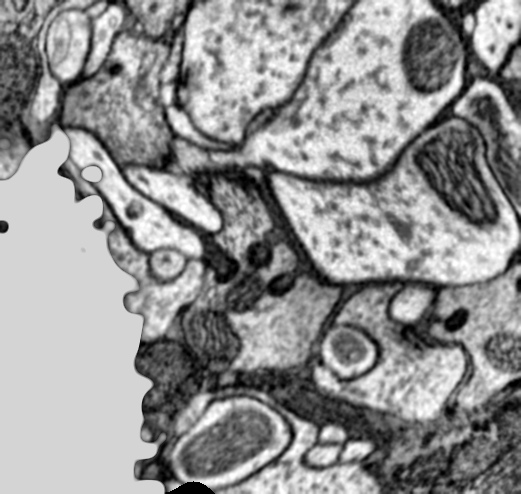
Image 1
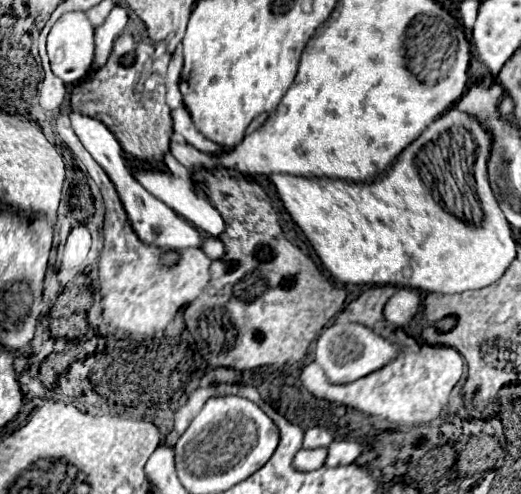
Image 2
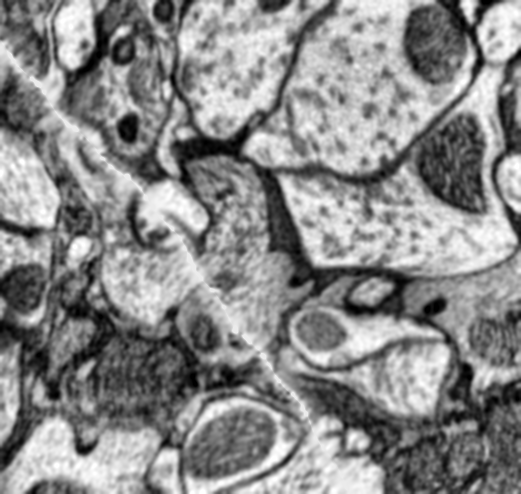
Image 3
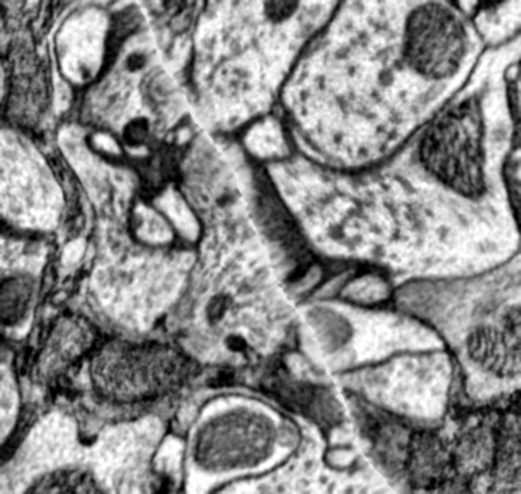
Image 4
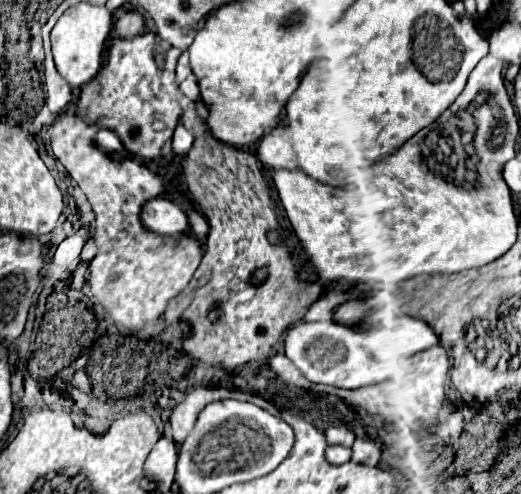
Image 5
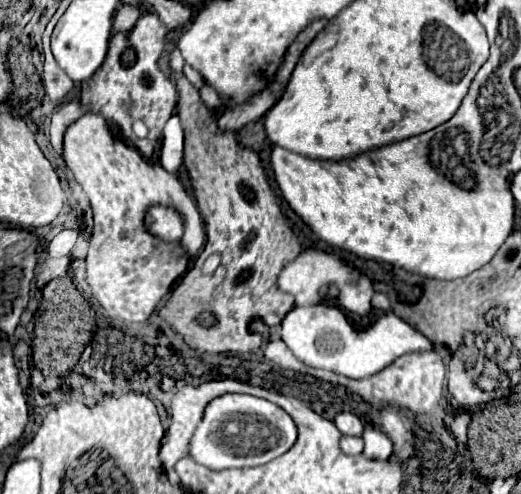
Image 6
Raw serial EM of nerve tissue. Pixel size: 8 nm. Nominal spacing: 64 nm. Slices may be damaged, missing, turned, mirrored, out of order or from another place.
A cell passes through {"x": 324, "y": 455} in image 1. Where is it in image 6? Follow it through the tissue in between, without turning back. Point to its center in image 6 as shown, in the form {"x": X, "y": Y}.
{"x": 350, "y": 446}

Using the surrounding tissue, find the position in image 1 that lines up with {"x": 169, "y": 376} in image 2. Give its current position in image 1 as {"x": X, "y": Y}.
{"x": 164, "y": 378}

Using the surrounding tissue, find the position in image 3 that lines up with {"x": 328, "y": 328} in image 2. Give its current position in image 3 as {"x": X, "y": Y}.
{"x": 302, "y": 315}

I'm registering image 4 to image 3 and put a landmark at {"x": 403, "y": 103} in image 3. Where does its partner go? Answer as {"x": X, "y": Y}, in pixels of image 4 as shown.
{"x": 400, "y": 102}

